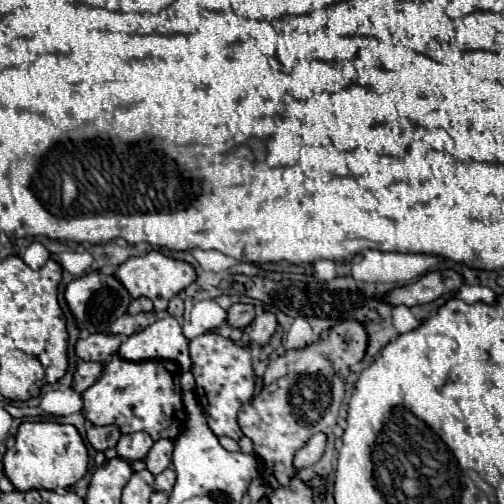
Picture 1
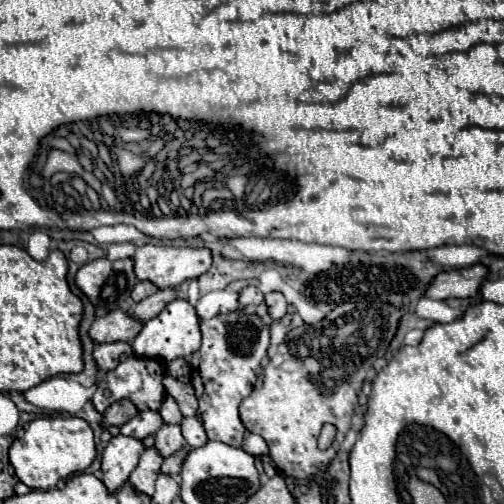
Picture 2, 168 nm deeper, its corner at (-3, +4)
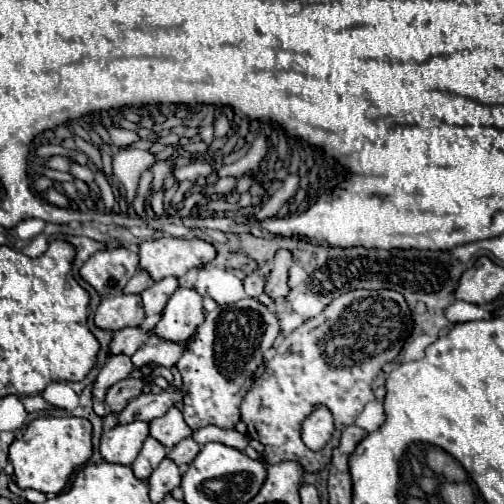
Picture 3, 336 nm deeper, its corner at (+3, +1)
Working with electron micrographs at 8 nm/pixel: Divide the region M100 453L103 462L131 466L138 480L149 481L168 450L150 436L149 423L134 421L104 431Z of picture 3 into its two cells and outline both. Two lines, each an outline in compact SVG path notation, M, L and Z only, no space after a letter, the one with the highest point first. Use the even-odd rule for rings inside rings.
M134 421L126 425L117 425L102 434L99 448L102 461L131 466L139 455L144 440L150 435L149 423Z
M148 436L144 442L139 455L131 464L133 474L138 480L149 481L151 474L158 468L161 461L167 456L168 450L157 442L152 436Z

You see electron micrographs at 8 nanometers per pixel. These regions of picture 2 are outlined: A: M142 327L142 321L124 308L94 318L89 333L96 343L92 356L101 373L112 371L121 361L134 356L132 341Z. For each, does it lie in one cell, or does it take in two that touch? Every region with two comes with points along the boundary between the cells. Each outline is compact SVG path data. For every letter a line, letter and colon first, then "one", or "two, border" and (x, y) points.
A: two, border (96, 344), (114, 340), (126, 340), (131, 344)

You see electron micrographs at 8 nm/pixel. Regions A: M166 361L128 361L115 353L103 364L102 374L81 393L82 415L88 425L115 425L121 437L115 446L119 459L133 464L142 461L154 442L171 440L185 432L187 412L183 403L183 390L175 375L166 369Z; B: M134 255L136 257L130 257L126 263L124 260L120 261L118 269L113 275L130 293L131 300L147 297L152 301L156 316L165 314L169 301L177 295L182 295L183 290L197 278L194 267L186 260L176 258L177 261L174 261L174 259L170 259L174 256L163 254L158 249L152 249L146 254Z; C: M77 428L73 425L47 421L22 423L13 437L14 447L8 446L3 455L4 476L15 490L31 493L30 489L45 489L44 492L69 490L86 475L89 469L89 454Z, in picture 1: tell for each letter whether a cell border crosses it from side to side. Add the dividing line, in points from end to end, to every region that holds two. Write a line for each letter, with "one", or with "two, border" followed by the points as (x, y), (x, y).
A: two, border (121, 435), (129, 432), (144, 431), (154, 441)
B: one
C: one

